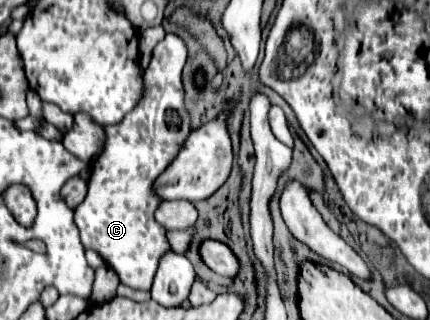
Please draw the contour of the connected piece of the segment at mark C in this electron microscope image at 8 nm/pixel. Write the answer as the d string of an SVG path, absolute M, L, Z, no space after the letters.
M167 34L153 48L151 62L145 70L145 98L119 124L105 126L107 140L103 152L93 162L89 192L85 200L75 208L75 224L79 228L83 246L99 252L103 260L119 274L123 284L139 290L149 290L159 258L171 248L165 238L165 228L157 224L153 218L153 212L157 210L161 200L153 194L151 186L155 178L171 164L171 160L177 156L179 148L191 134L189 114L183 104L183 84L181 84L181 70L185 66L185 58L187 58L187 46L177 34Z

